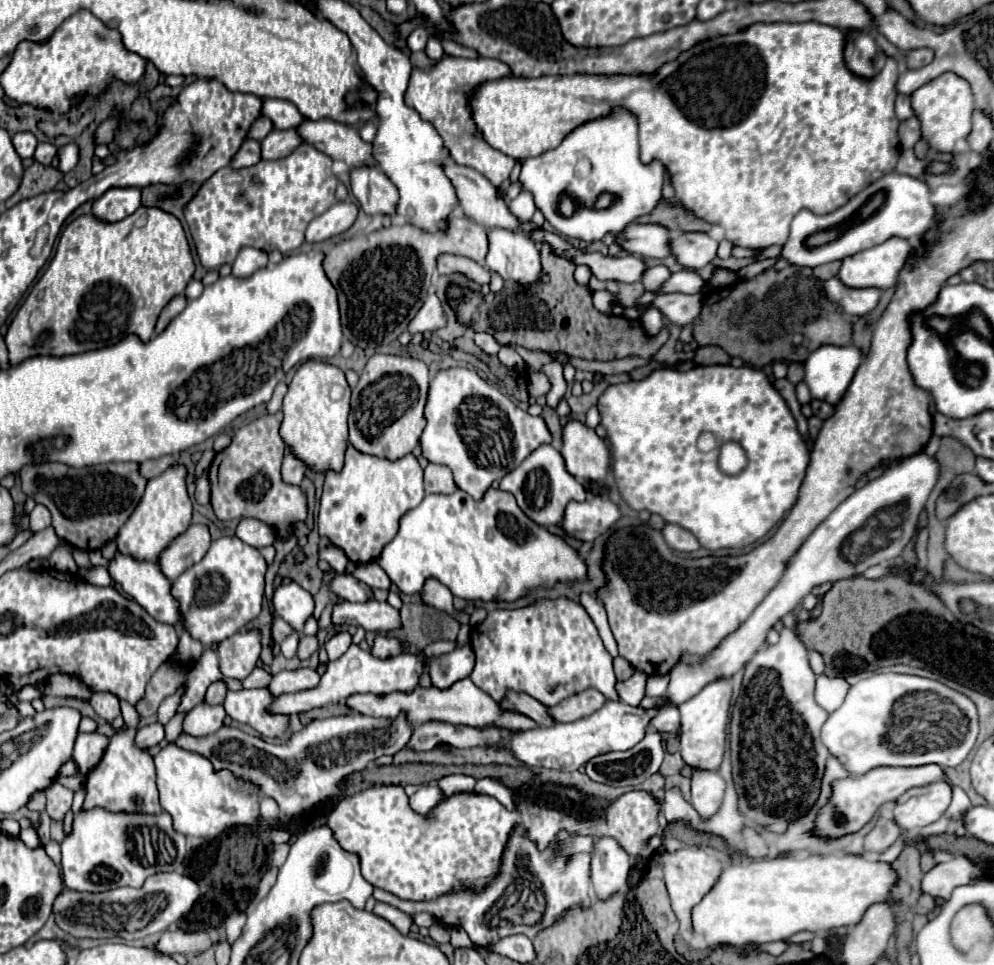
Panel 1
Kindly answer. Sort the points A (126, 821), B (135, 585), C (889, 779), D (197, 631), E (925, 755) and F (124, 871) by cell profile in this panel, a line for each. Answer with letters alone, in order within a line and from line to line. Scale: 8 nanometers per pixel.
A F
B
C
D
E

